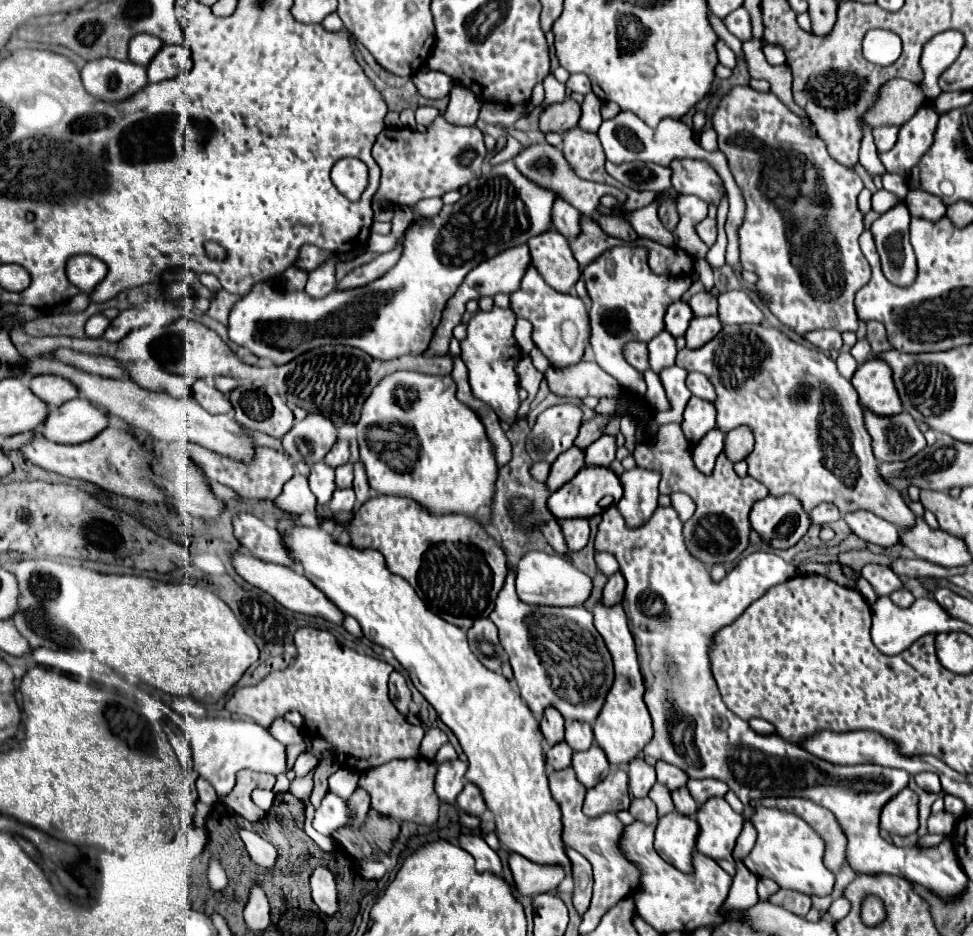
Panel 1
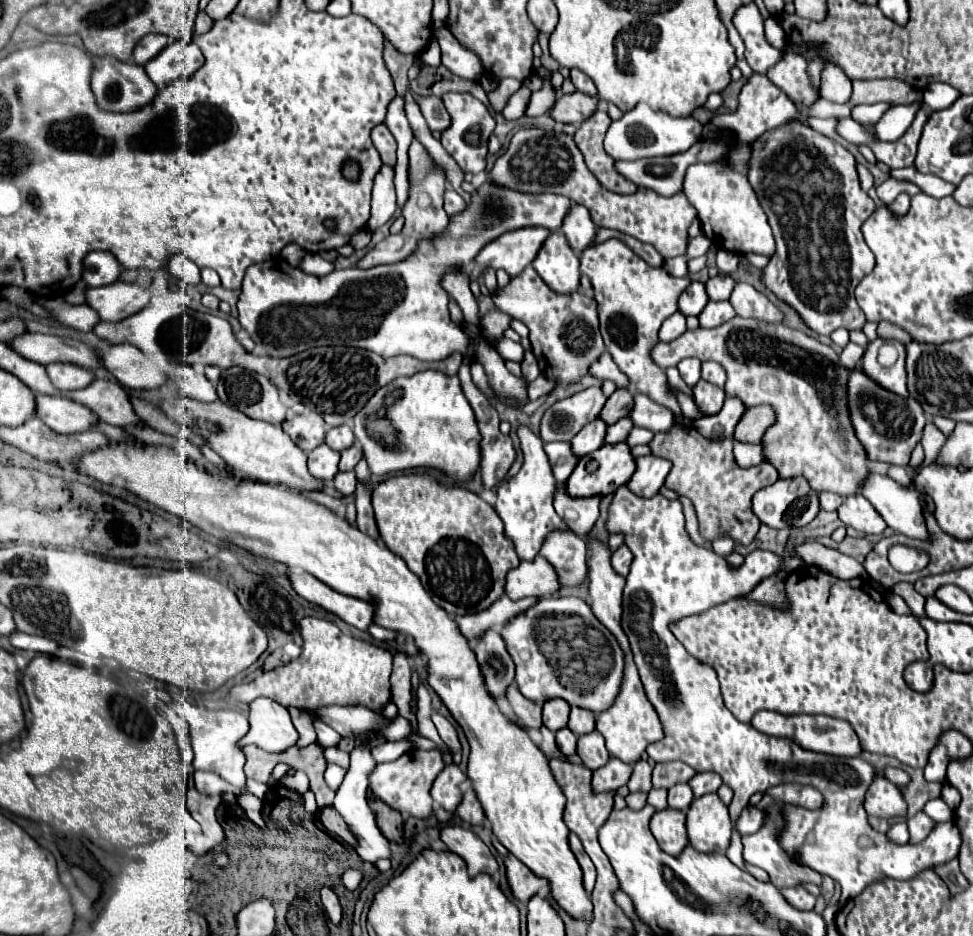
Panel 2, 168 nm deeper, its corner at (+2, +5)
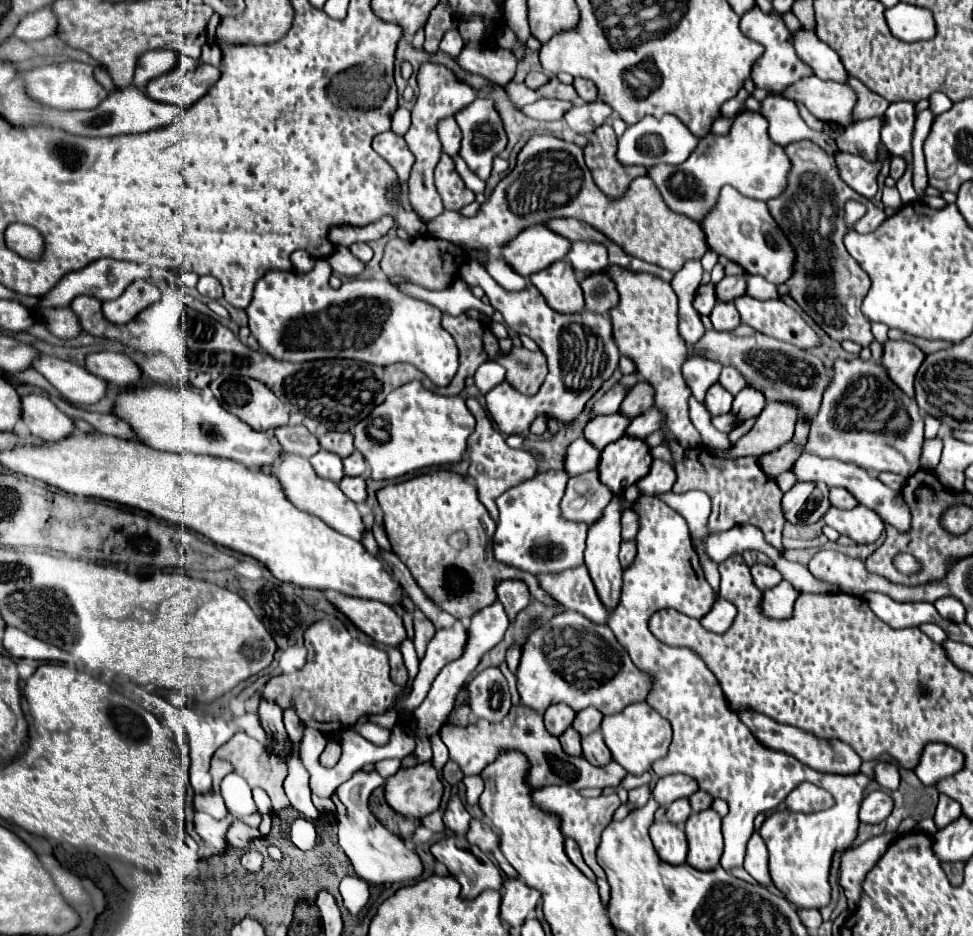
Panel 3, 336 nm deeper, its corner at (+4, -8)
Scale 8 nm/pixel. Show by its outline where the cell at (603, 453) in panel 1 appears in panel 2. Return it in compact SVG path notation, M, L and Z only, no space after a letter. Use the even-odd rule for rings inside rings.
M628 416L620 418L616 424L608 426L606 442L624 442L624 440L628 438L628 434L630 434L632 428L634 428L634 422L632 422Z

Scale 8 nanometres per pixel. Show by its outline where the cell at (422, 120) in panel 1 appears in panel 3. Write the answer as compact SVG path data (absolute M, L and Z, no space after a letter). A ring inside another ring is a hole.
M444 117L438 123L438 135L440 135L440 143L442 143L442 151L448 155L458 155L458 147L460 147L460 127L456 125L454 117Z

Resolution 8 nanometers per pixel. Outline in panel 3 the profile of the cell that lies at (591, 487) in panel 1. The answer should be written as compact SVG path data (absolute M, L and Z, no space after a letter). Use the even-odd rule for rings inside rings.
M622 437L602 449L598 479L614 495L622 495L648 473L650 463L650 449L642 439Z

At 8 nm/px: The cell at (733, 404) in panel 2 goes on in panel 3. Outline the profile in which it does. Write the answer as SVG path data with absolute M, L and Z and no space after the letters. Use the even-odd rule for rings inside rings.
M742 389L732 403L732 411L736 411L736 415L744 415L744 421L752 419L754 415L758 415L764 409L764 395L756 389Z

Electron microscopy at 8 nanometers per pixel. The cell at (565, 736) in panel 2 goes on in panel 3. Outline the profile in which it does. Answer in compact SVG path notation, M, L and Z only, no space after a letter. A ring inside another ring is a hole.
M572 727L560 735L560 745L564 747L564 751L568 751L568 755L582 755L580 735Z

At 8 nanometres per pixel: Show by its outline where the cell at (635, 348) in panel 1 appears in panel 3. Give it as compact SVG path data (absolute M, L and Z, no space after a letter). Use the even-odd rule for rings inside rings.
M740 325L734 331L718 333L718 331L706 331L700 339L700 343L694 343L688 347L688 359L692 355L704 355L706 359L716 359L722 367L730 365L736 367L744 379L748 379L748 387L756 387L756 391L764 391L764 397L768 403L796 403L798 419L812 419L816 417L816 411L820 409L820 399L828 387L830 373L826 371L824 363L814 357L812 353L806 353L804 349L792 347L790 343L784 343L780 339L768 337L758 333L756 329L748 325Z

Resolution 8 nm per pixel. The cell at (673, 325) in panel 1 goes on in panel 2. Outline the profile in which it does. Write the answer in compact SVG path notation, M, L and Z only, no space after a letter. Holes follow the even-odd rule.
M692 282L688 290L682 292L678 300L678 310L682 310L682 314L686 316L698 316L706 304L708 304L708 294L704 282Z

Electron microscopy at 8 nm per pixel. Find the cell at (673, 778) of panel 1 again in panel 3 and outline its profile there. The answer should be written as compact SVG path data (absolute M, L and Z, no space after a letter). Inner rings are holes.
M666 775L658 779L652 795L660 805L668 807L674 799L690 797L696 789L698 789L696 781L688 775Z

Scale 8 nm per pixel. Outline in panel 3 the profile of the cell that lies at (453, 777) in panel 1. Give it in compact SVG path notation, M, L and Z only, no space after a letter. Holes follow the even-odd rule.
M458 793L450 795L450 799L446 803L446 811L444 811L444 825L450 831L454 831L456 835L466 835L468 823L470 823L470 813L466 811Z

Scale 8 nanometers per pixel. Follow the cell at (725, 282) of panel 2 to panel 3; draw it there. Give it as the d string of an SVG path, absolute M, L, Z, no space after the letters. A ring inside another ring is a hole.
M744 275L738 277L724 277L720 283L716 283L716 297L722 303L730 303L736 297L746 293L746 283L744 283Z

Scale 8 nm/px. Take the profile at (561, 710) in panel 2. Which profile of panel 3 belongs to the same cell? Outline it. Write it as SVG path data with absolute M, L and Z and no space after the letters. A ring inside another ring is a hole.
M556 703L556 705L552 705L552 707L546 709L546 713L544 713L544 725L546 725L546 729L548 729L550 735L560 737L572 725L574 715L576 713L568 705Z

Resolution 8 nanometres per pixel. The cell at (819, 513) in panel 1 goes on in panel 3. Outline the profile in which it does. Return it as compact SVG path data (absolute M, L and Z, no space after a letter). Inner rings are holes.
M830 489L830 505L836 509L852 509L858 505L846 489Z

